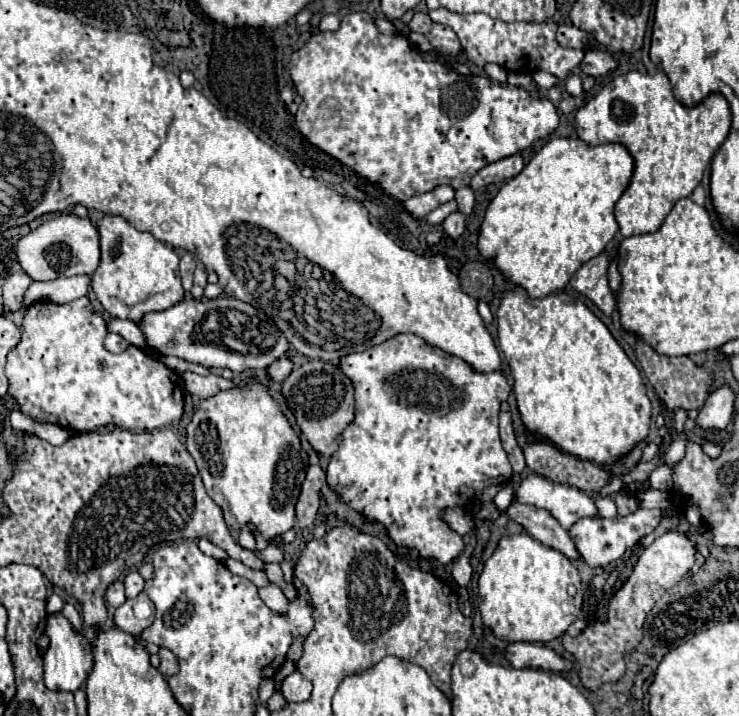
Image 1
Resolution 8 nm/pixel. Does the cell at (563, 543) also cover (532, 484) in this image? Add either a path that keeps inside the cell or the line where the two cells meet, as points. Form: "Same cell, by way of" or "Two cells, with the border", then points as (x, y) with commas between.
Two cells, with the border (518, 500), (525, 505), (546, 509), (549, 513), (553, 514), (553, 517), (557, 518), (559, 525), (563, 529), (568, 530)

